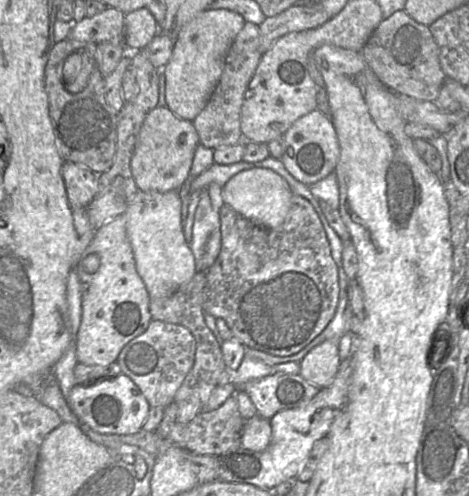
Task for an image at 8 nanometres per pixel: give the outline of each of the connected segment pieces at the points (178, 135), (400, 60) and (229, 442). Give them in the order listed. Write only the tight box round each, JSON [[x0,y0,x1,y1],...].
[[130,106,199,191],[361,10,446,103],[167,394,245,456]]

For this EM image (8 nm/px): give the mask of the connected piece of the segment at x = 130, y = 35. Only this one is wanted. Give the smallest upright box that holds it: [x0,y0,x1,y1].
[124,8,158,53]

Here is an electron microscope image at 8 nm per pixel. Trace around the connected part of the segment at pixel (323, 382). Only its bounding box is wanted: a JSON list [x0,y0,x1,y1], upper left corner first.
[299,339,340,388]

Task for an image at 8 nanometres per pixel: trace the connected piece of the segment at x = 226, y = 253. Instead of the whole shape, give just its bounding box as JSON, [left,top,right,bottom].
[201,193,339,356]

